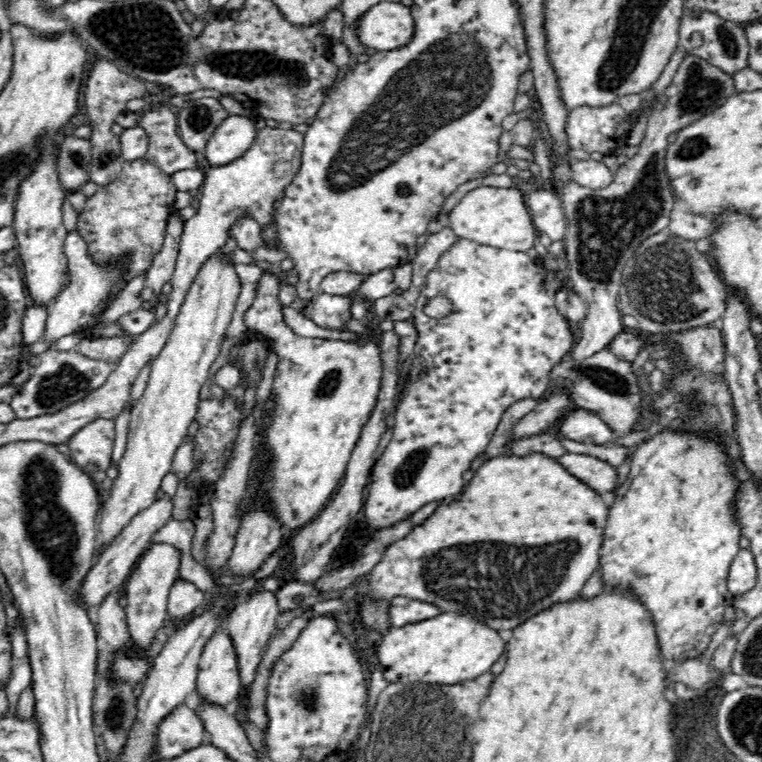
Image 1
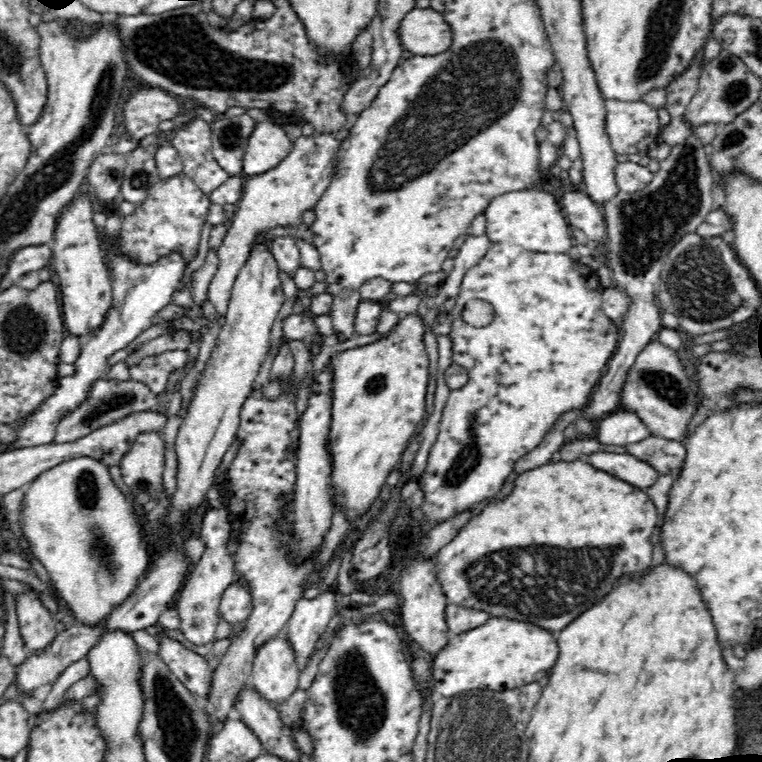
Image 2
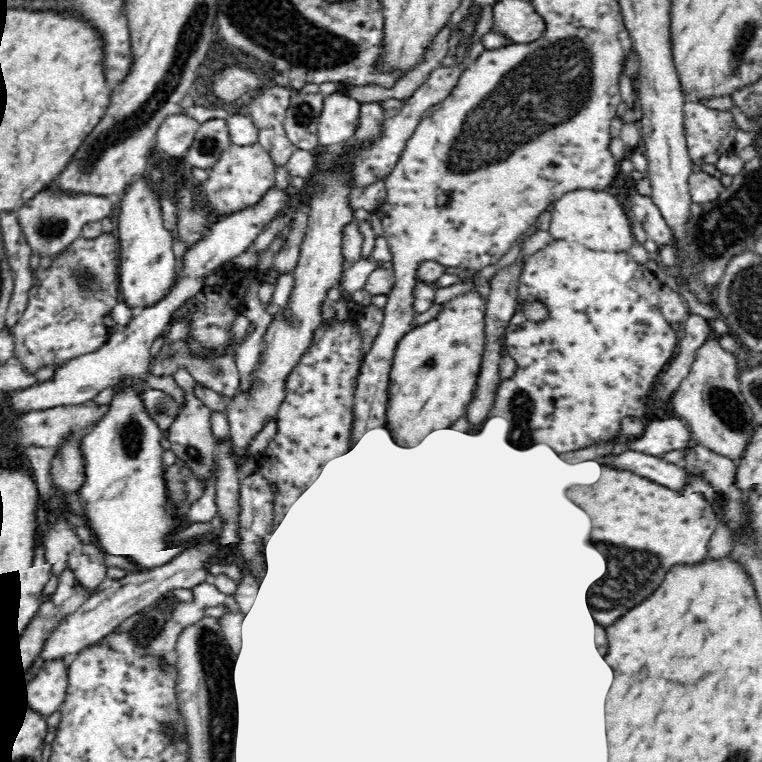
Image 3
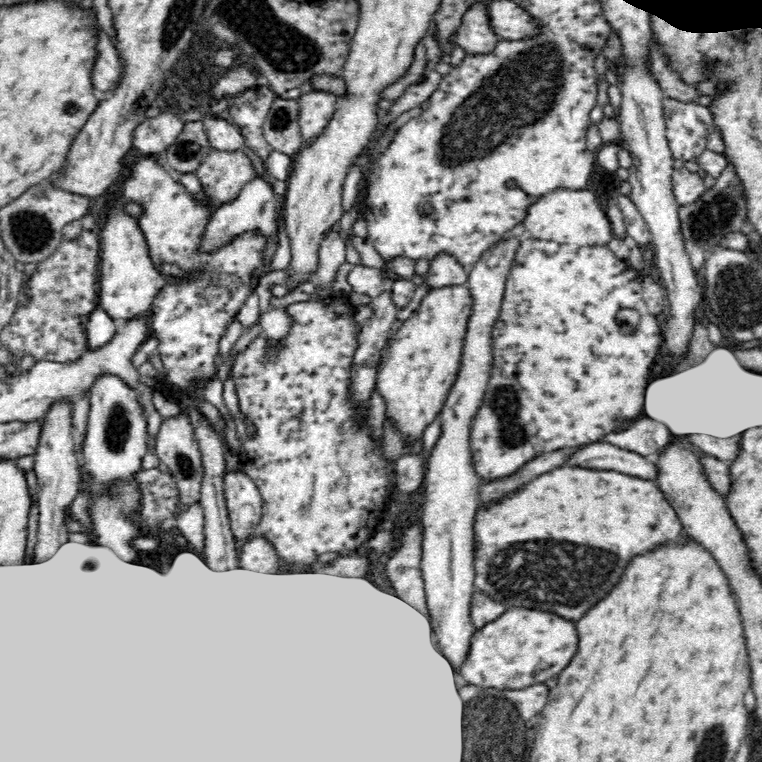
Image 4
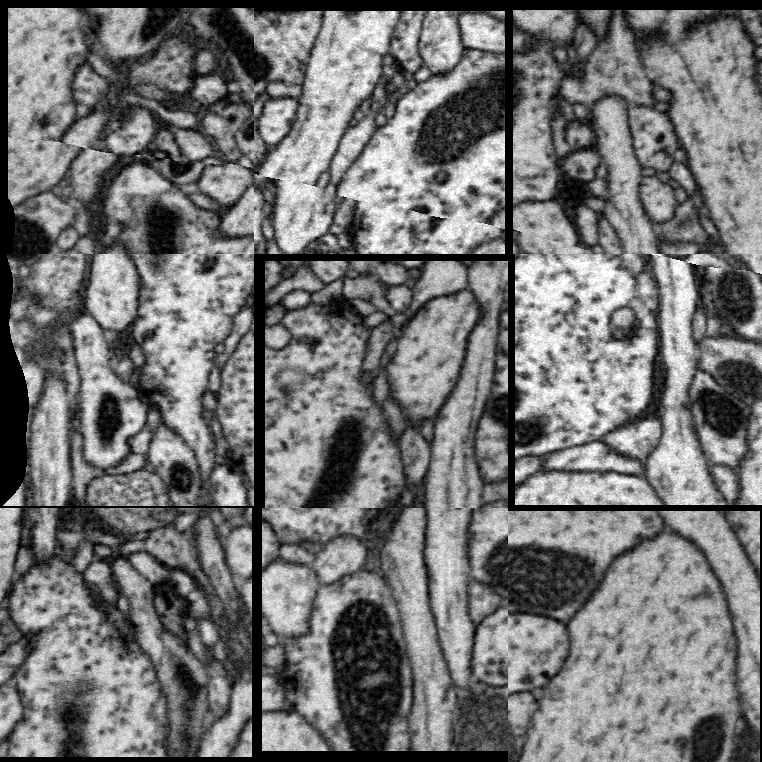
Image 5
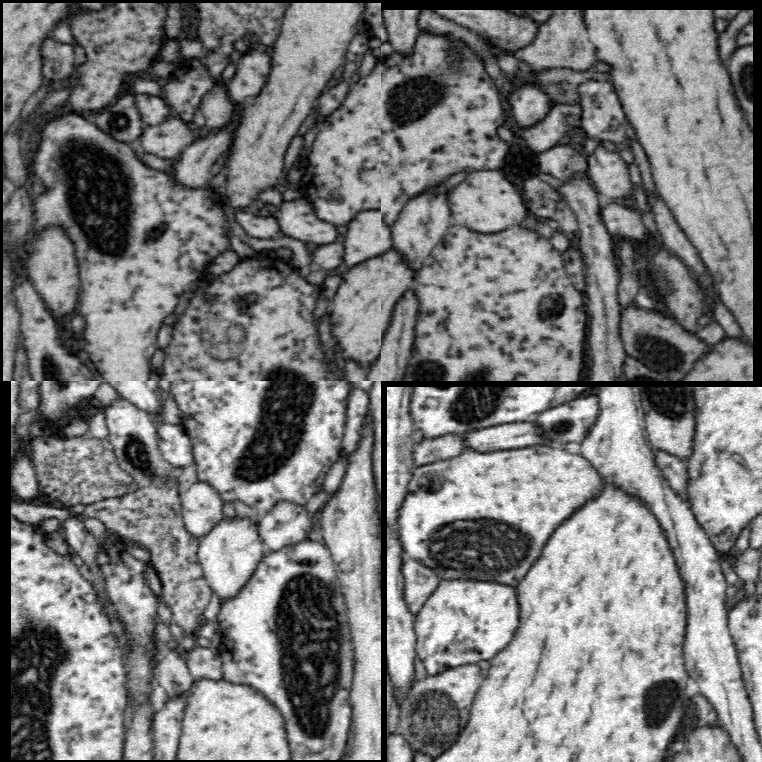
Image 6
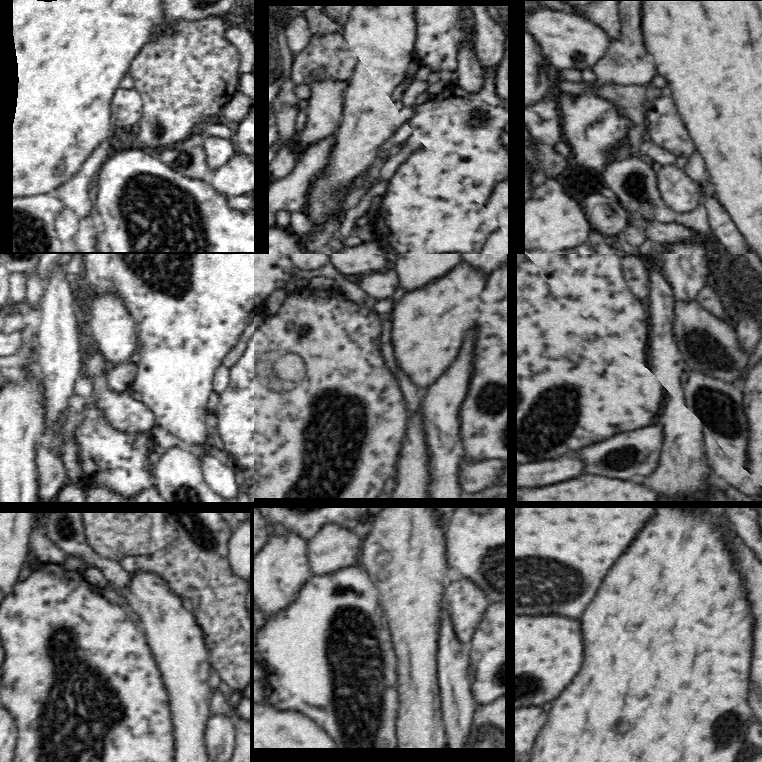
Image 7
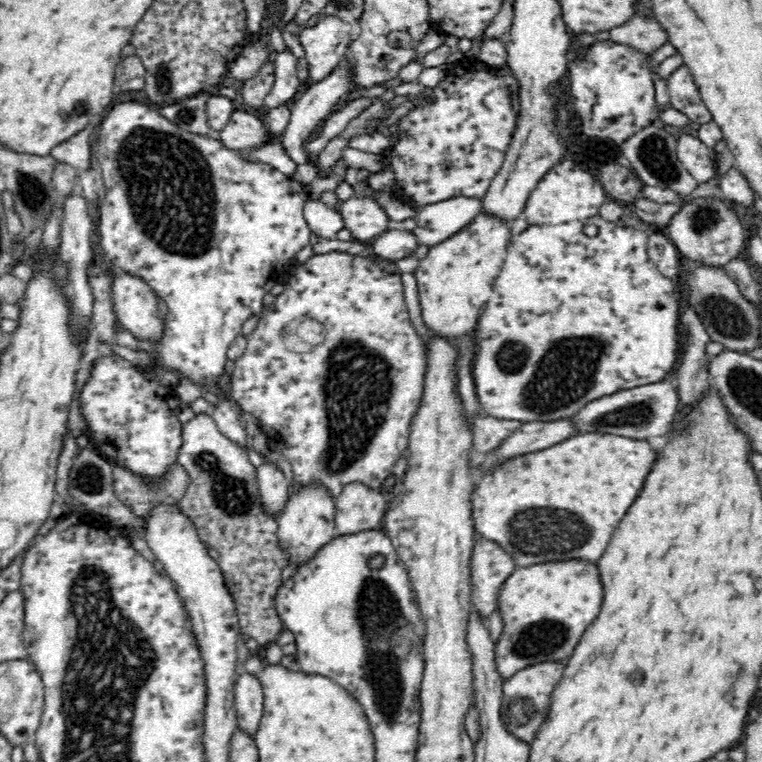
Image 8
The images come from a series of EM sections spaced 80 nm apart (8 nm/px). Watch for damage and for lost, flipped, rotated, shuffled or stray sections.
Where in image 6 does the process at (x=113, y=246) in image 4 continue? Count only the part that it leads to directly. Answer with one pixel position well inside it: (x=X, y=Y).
(x=53, y=271)

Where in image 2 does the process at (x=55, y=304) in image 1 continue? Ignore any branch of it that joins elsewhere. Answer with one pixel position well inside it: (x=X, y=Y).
(x=140, y=291)

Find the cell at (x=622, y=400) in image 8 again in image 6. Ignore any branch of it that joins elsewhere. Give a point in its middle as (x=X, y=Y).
(x=569, y=423)

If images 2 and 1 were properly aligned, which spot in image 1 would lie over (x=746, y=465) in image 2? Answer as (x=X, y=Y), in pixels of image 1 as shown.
(x=702, y=471)

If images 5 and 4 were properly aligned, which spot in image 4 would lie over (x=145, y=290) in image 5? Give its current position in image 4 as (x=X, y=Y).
(x=156, y=289)

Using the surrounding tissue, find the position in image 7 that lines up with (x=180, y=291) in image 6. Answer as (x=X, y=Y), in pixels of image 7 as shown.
(x=234, y=326)

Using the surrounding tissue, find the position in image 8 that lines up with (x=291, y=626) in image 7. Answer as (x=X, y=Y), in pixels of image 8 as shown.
(x=315, y=593)

